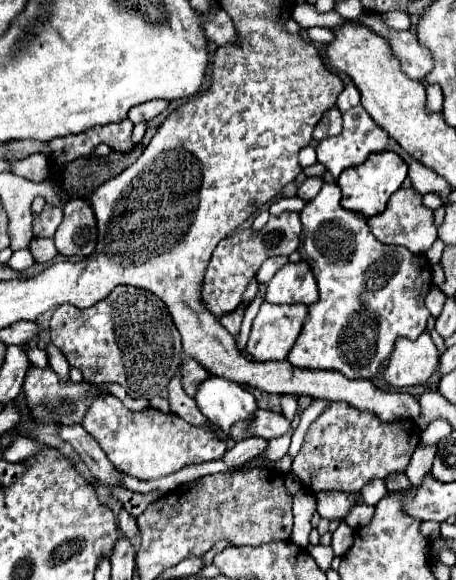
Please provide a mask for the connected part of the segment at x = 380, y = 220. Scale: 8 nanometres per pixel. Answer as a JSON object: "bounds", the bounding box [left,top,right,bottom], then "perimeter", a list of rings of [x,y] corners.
{"bounds":[368,189,438,253],"perimeter":[[[398,189],[390,197],[386,211],[368,219],[368,227],[378,241],[386,245],[402,245],[412,253],[426,253],[426,249],[438,239],[436,225],[432,219],[432,209],[422,205],[422,195],[416,193],[414,189]]]}

